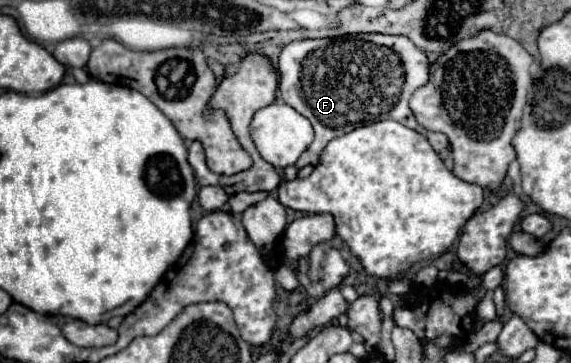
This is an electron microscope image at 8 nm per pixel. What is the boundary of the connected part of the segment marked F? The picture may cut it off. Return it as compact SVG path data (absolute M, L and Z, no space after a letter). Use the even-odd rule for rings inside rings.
M354 34L354 36L342 36L342 38L322 38L322 40L296 40L284 46L280 60L278 60L278 74L280 74L280 96L282 100L292 106L296 112L300 112L304 118L310 120L314 128L314 142L304 150L304 154L298 158L296 167L299 169L320 162L320 152L324 146L346 132L352 132L358 126L368 126L380 120L396 120L428 138L432 148L436 152L442 152L448 148L448 138L440 132L428 132L424 130L416 120L414 114L408 108L408 100L414 94L416 88L424 86L428 82L428 58L422 50L418 50L408 38L404 36L386 36L386 34Z

